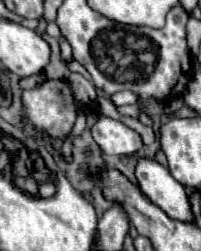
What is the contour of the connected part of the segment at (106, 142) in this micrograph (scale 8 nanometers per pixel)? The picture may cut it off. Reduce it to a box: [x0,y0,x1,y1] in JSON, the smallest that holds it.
[91,117,143,157]

